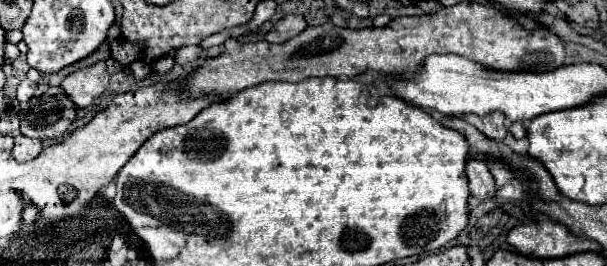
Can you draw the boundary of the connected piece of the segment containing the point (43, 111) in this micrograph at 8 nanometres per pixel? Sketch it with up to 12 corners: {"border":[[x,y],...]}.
{"border":[[61,87],[19,111],[21,135],[59,139],[75,121]]}

